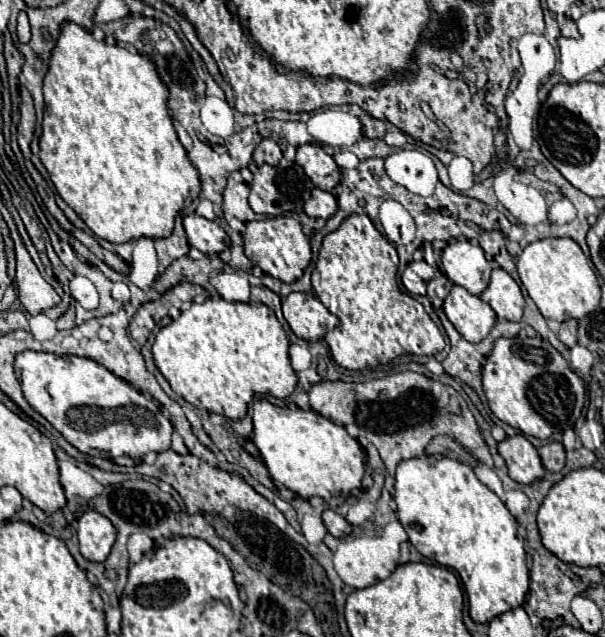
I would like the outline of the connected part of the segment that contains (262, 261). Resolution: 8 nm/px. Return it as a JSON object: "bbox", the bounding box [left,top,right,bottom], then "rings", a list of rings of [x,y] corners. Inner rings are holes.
{"bbox":[243,216,311,282],"rings":[[[277,216],[277,218],[267,218],[259,222],[249,222],[247,232],[243,236],[245,242],[245,256],[259,266],[265,274],[279,278],[283,282],[295,282],[303,276],[303,270],[311,262],[311,246],[309,238],[303,234],[299,220],[289,218],[289,216]]]}

